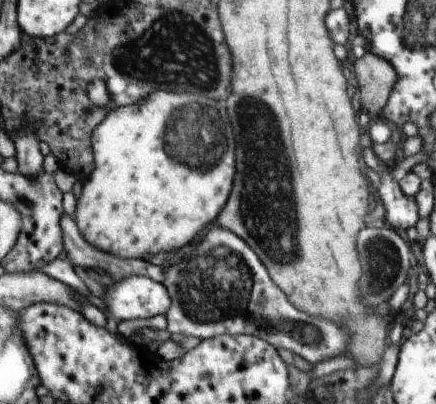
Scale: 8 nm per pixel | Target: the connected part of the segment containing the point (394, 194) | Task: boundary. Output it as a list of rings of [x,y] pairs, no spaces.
[[[369,148],[363,150],[363,162],[369,170],[373,170],[379,176],[377,194],[383,204],[385,222],[395,232],[403,235],[405,230],[413,228],[419,220],[415,200],[413,197],[405,196],[397,182],[391,178],[391,164],[381,162]]]

